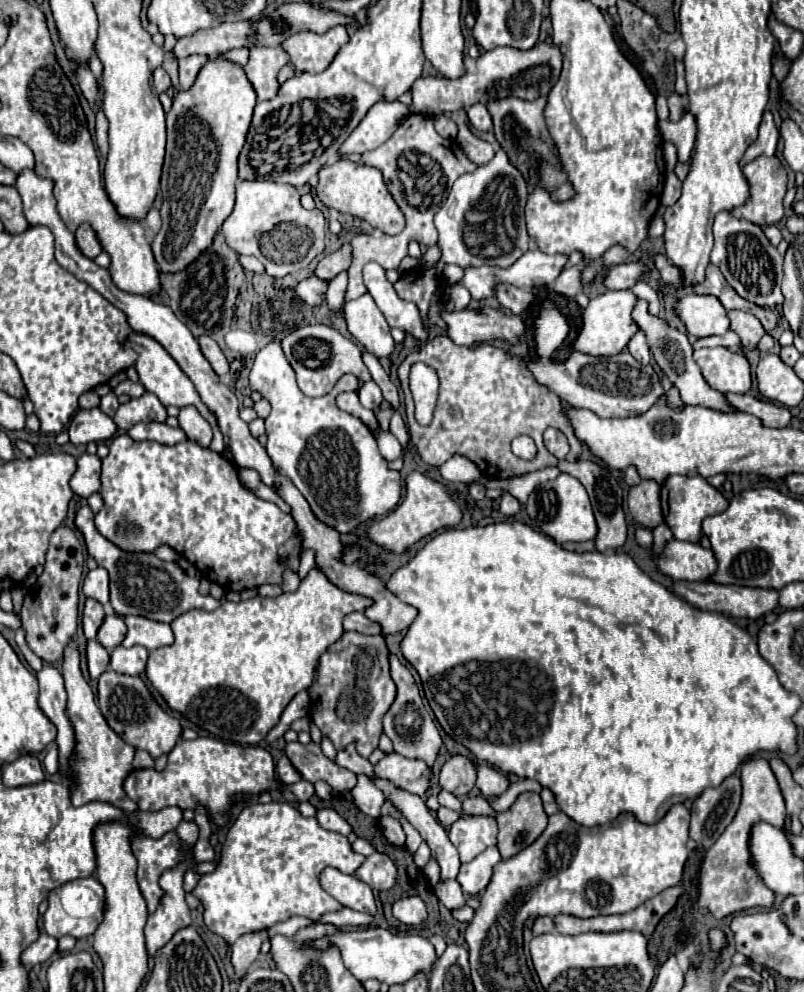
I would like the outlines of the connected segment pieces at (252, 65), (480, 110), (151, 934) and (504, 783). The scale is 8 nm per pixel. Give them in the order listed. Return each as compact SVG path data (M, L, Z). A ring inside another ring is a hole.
M282 46L276 48L250 48L248 64L242 66L246 78L252 82L258 100L270 100L278 92L278 70L288 64L288 54Z
M474 104L470 110L468 110L468 118L470 118L470 124L480 130L480 132L488 132L492 130L492 118L490 118L490 112L486 110L484 104Z
M186 856L186 862L168 870L160 878L160 886L164 888L166 896L160 900L156 912L148 916L144 936L146 936L146 950L148 956L156 956L156 952L180 930L190 924L190 908L184 902L184 888L182 876L192 864L192 856Z
M480 764L478 766L476 786L480 788L482 796L486 796L486 798L498 798L498 796L502 796L508 790L510 780L500 770L496 770L496 768L488 766L488 764Z

